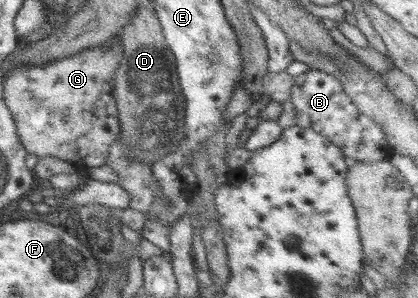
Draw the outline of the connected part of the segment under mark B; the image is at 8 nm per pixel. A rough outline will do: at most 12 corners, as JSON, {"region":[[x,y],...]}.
{"region":[[336,76],[294,77],[296,123],[327,137],[349,161],[393,154]]}

